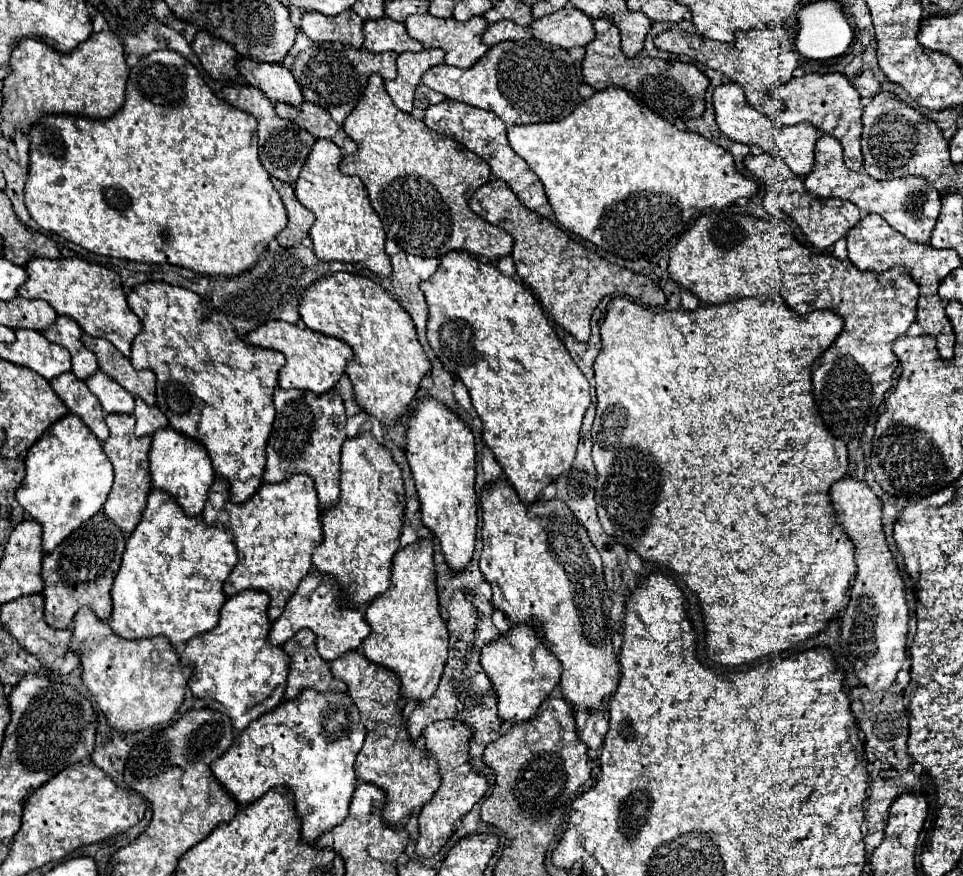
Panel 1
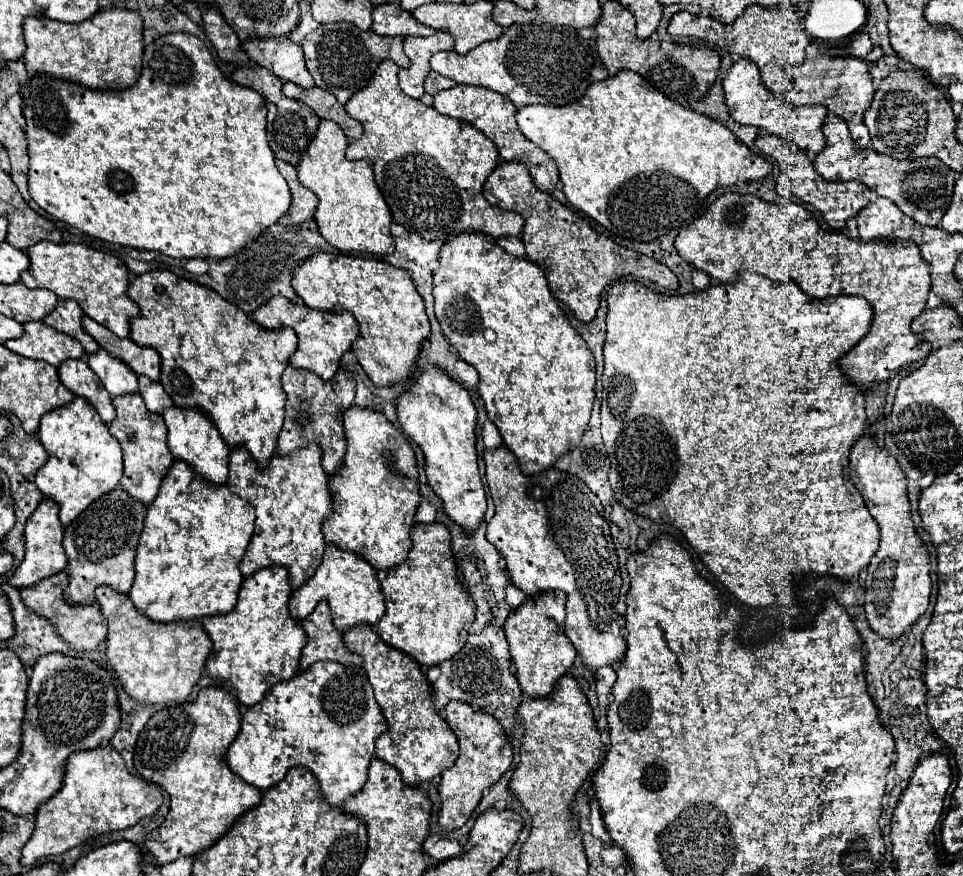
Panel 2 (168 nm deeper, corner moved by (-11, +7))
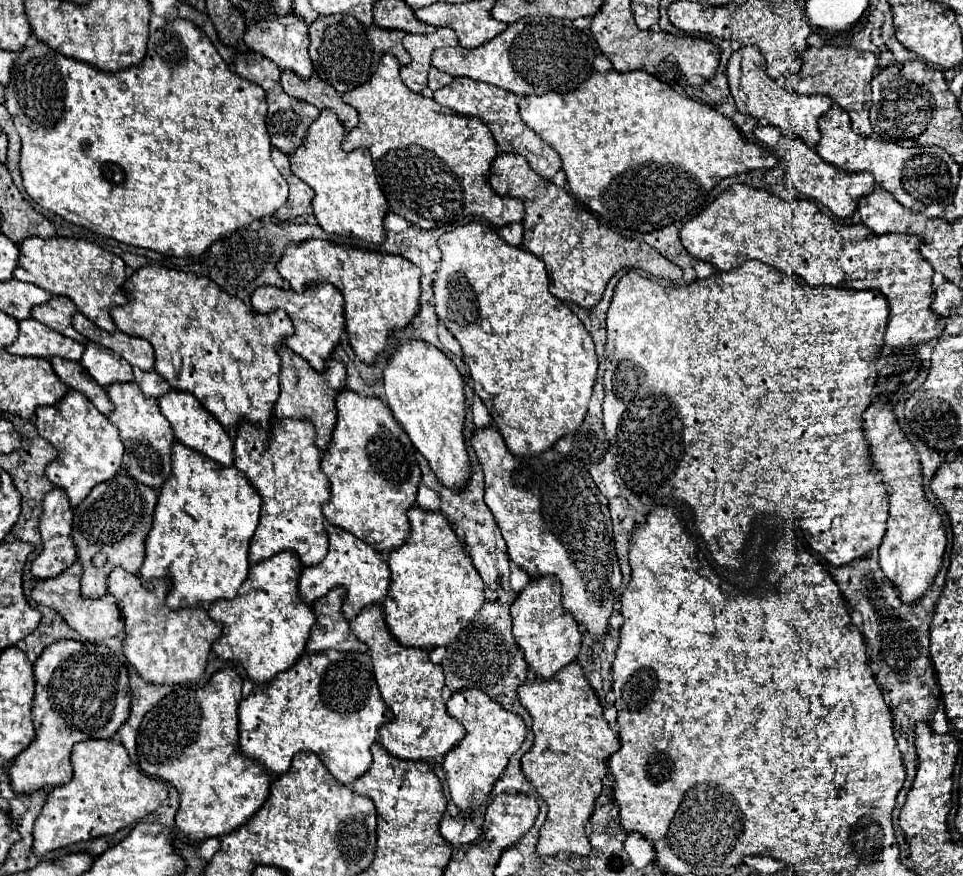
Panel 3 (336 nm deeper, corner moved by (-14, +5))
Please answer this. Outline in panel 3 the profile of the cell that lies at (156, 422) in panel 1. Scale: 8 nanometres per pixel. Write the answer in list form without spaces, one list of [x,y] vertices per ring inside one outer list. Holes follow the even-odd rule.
[[[134,367],[134,381],[140,385],[140,389],[146,397],[160,399],[162,395],[166,395],[170,391],[170,385],[156,371],[142,371],[142,369]]]

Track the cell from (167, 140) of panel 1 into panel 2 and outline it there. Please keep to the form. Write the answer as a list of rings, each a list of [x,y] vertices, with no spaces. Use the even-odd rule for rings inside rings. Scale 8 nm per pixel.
[[[167,33],[155,39],[153,43],[149,43],[143,55],[141,77],[137,79],[135,85],[127,89],[97,91],[97,89],[81,87],[79,83],[73,81],[63,81],[63,79],[57,81],[57,77],[47,77],[45,73],[39,73],[39,77],[27,77],[21,89],[21,99],[23,99],[23,115],[25,115],[27,149],[29,149],[27,183],[33,201],[55,219],[65,221],[91,237],[117,243],[117,245],[135,247],[135,249],[159,251],[163,255],[171,255],[177,259],[191,259],[191,257],[223,259],[239,251],[241,247],[245,247],[249,241],[257,239],[269,225],[277,223],[279,217],[283,217],[291,205],[289,187],[281,177],[279,169],[275,167],[275,155],[267,141],[267,133],[265,133],[267,109],[263,97],[249,87],[241,87],[225,79],[217,63],[213,61],[213,55],[205,47],[205,43],[191,33]]]

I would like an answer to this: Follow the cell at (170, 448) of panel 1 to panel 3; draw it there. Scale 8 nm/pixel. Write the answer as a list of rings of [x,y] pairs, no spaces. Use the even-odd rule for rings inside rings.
[[[170,391],[170,395],[164,395],[162,399],[158,399],[160,403],[160,411],[162,415],[170,421],[174,437],[178,443],[200,451],[202,455],[206,455],[208,459],[216,461],[222,467],[228,467],[234,463],[234,451],[232,451],[232,439],[228,437],[226,429],[198,403],[198,399],[194,399],[194,395],[190,393],[178,393],[178,391]]]

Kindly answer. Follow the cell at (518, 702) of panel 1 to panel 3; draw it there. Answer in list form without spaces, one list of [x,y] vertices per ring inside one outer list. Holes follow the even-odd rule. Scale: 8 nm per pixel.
[[[554,577],[530,581],[512,605],[512,633],[522,649],[528,667],[538,679],[552,679],[562,667],[570,665],[580,651],[580,629],[570,613],[560,603],[560,583]]]

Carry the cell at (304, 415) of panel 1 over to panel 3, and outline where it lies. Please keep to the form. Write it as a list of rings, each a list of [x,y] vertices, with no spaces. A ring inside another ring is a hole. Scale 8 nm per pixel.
[[[278,345],[278,353],[282,357],[280,369],[280,397],[274,405],[274,415],[280,419],[308,419],[316,427],[316,443],[322,453],[328,451],[332,443],[332,433],[336,427],[336,397],[342,389],[346,389],[346,367],[338,359],[326,361],[326,371],[314,371],[302,357],[294,355],[286,345]]]

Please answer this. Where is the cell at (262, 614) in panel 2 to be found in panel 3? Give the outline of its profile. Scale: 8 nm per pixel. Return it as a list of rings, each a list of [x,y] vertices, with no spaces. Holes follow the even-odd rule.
[[[278,553],[262,563],[250,565],[248,579],[232,601],[218,601],[208,607],[210,619],[222,623],[222,635],[212,645],[212,651],[222,661],[240,661],[254,687],[268,685],[304,655],[316,617],[312,607],[306,607],[298,599],[300,573],[302,565],[296,553]]]

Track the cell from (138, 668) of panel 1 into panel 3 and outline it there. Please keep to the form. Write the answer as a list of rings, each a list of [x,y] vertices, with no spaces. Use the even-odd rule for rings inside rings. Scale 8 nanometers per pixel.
[[[120,567],[108,577],[108,593],[116,597],[116,605],[126,625],[122,653],[146,683],[190,685],[202,677],[210,647],[222,635],[222,627],[208,617],[204,607],[172,611],[164,603],[168,581],[156,581],[154,589],[146,589],[136,575],[124,575]]]

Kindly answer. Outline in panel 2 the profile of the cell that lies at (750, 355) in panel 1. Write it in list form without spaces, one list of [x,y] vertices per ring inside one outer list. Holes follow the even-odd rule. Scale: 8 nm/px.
[[[741,271],[735,283],[717,283],[709,285],[703,291],[693,291],[677,297],[661,295],[639,281],[617,281],[607,293],[607,303],[607,339],[603,347],[605,371],[601,377],[601,435],[607,455],[611,459],[609,483],[613,487],[615,499],[621,501],[621,505],[625,505],[627,509],[635,509],[639,515],[645,515],[657,523],[669,523],[673,527],[679,527],[691,547],[701,555],[701,561],[709,567],[709,571],[741,603],[749,607],[777,605],[784,608],[793,620],[801,613],[802,607],[798,605],[796,593],[793,593],[792,580],[798,580],[810,573],[835,575],[845,581],[851,581],[851,577],[855,579],[871,563],[871,557],[879,547],[881,533],[879,525],[865,509],[867,505],[861,493],[847,477],[849,451],[855,439],[863,433],[867,417],[863,389],[847,385],[847,379],[839,369],[839,359],[867,335],[873,321],[871,303],[857,295],[813,299],[805,295],[795,281],[771,281],[751,271]]]

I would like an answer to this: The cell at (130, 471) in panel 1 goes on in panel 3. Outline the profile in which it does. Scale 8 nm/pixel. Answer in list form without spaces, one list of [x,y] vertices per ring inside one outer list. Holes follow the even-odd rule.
[[[116,383],[110,385],[108,397],[114,403],[114,411],[108,415],[110,423],[118,427],[120,439],[126,447],[122,469],[138,483],[152,487],[152,489],[162,489],[166,479],[172,473],[170,467],[170,455],[172,455],[172,443],[174,443],[174,433],[168,423],[168,419],[160,413],[158,401],[156,399],[146,399],[140,391],[140,387],[132,383]]]

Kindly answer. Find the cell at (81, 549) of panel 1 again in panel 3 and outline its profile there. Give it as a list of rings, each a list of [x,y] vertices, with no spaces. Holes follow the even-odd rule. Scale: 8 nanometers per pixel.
[[[124,471],[114,479],[96,485],[90,495],[74,509],[72,539],[82,563],[82,597],[106,595],[106,579],[114,567],[122,567],[130,575],[138,575],[144,561],[144,539],[152,527],[152,513],[158,491],[134,483]]]

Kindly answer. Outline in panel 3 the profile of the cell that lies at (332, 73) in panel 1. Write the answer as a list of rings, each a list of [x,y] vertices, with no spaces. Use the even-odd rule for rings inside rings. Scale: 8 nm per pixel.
[[[332,15],[332,17],[318,17],[312,25],[310,25],[310,59],[314,65],[316,75],[330,83],[340,95],[346,91],[352,91],[354,87],[366,83],[372,73],[378,67],[378,61],[382,55],[390,53],[394,55],[400,65],[408,65],[410,63],[410,55],[404,51],[402,47],[402,39],[406,33],[402,31],[388,31],[382,29],[378,25],[370,25],[364,27],[362,23],[358,23],[354,17],[346,17],[346,15]]]

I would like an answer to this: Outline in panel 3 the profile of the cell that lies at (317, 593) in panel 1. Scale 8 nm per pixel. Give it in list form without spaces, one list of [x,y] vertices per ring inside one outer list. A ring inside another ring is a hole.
[[[326,525],[326,531],[328,531],[328,539],[330,539],[328,555],[318,565],[306,567],[302,571],[300,585],[298,585],[300,599],[310,605],[310,603],[322,599],[322,595],[326,595],[326,591],[330,591],[332,587],[344,587],[346,597],[344,597],[342,613],[344,613],[346,621],[352,621],[364,607],[380,603],[386,597],[388,583],[390,583],[388,563],[382,559],[382,555],[378,551],[374,551],[370,545],[362,543],[352,533],[348,533],[340,527],[334,527],[334,525]]]

